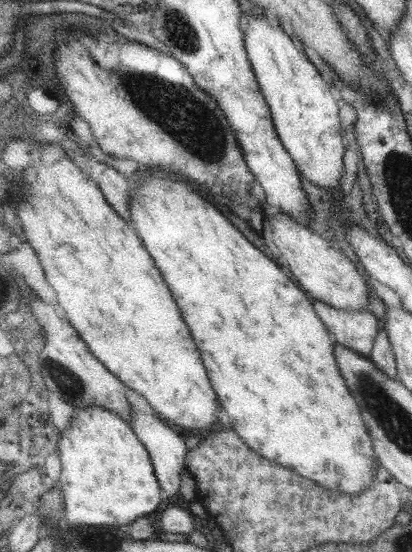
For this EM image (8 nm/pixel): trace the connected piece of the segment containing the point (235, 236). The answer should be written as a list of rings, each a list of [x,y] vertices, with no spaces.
[[[140,171],[132,179],[131,226],[143,239],[143,245],[147,247],[147,251],[155,260],[156,266],[160,269],[163,279],[167,282],[177,305],[179,305],[179,309],[183,311],[187,325],[191,327],[191,333],[193,333],[193,339],[201,351],[203,363],[205,363],[207,371],[211,371],[209,379],[211,379],[211,385],[216,391],[220,408],[230,417],[231,428],[239,434],[247,446],[251,447],[253,451],[257,451],[259,455],[263,455],[265,459],[275,461],[283,467],[291,467],[295,473],[299,473],[307,479],[319,481],[321,487],[349,495],[363,493],[377,475],[378,459],[373,449],[371,437],[369,437],[369,431],[367,431],[368,427],[361,419],[359,404],[349,391],[337,363],[334,354],[335,343],[331,340],[327,327],[317,315],[311,296],[293,278],[289,278],[277,262],[267,257],[261,249],[249,242],[243,233],[229,219],[225,218],[211,202],[203,198],[203,195],[199,195],[195,191],[198,187],[186,180],[175,182],[165,178],[150,178],[150,176],[151,174]]]

